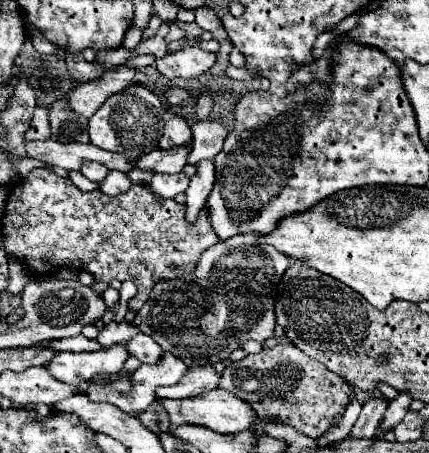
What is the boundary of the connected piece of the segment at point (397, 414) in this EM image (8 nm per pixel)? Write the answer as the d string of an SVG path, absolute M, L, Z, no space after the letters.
M402 390L394 400L390 400L388 404L388 414L384 414L384 422L380 424L380 434L384 430L390 430L396 426L396 422L400 422L404 418L404 414L408 412L410 408L410 402L412 402L412 396L408 390Z

